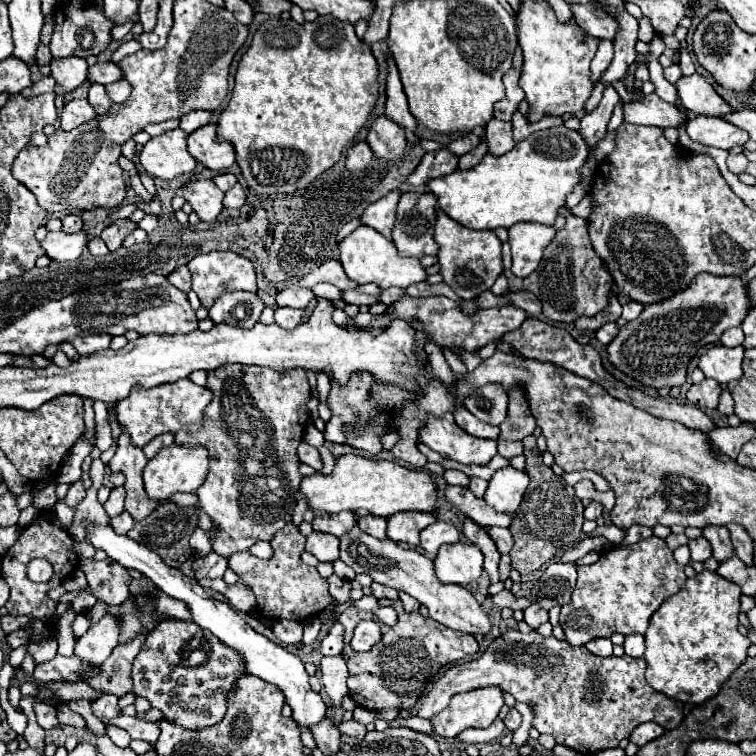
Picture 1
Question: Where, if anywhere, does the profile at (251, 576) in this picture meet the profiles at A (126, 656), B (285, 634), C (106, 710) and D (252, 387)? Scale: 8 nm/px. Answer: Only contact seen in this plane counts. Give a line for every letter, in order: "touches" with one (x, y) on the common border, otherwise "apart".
A: apart
B: touches (288, 619)
C: apart
D: touches (279, 530)

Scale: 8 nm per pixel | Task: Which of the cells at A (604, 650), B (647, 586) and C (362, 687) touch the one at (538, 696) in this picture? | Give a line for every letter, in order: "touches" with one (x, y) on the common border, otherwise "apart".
A: touches (596, 654)
B: touches (574, 645)
C: touches (430, 684)

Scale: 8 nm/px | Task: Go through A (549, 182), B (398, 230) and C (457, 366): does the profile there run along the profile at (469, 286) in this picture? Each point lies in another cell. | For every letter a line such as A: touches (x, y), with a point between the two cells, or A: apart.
A: touches (461, 223)
B: touches (434, 232)
C: apart

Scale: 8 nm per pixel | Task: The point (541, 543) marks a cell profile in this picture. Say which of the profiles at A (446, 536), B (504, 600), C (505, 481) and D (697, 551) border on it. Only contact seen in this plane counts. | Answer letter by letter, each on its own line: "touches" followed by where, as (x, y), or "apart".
A: apart
B: apart
C: touches (524, 492)
D: apart

